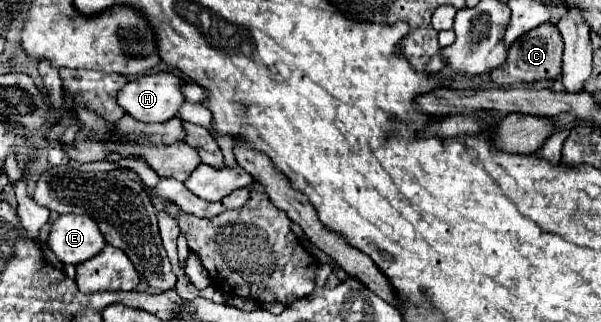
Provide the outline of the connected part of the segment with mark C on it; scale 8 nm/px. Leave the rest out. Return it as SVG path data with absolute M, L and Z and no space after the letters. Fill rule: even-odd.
M550 22L540 24L532 30L528 30L526 34L522 34L522 38L514 40L510 50L508 50L508 60L506 60L506 70L504 76L500 76L500 70L492 70L490 78L504 86L518 86L522 82L536 82L536 80L556 80L560 76L560 64L562 64L562 50L564 50L564 42L562 36L558 32L558 28Z

